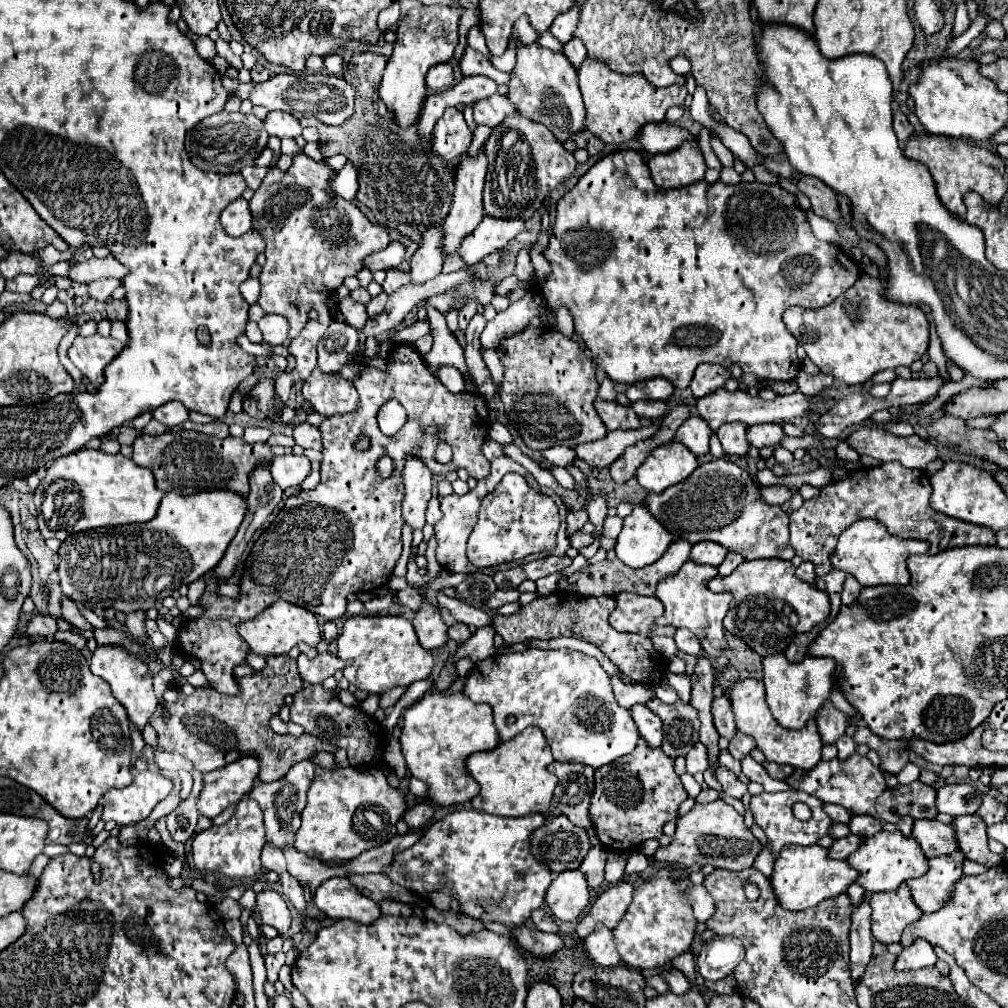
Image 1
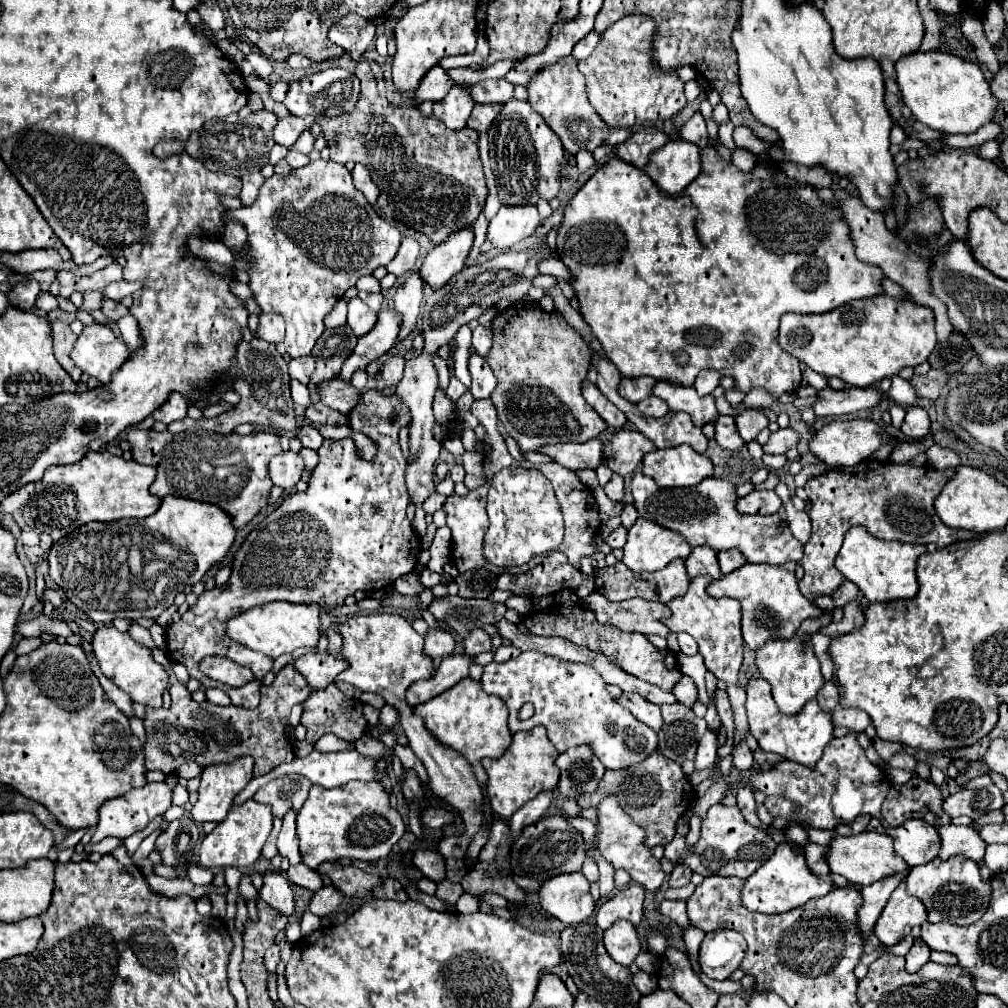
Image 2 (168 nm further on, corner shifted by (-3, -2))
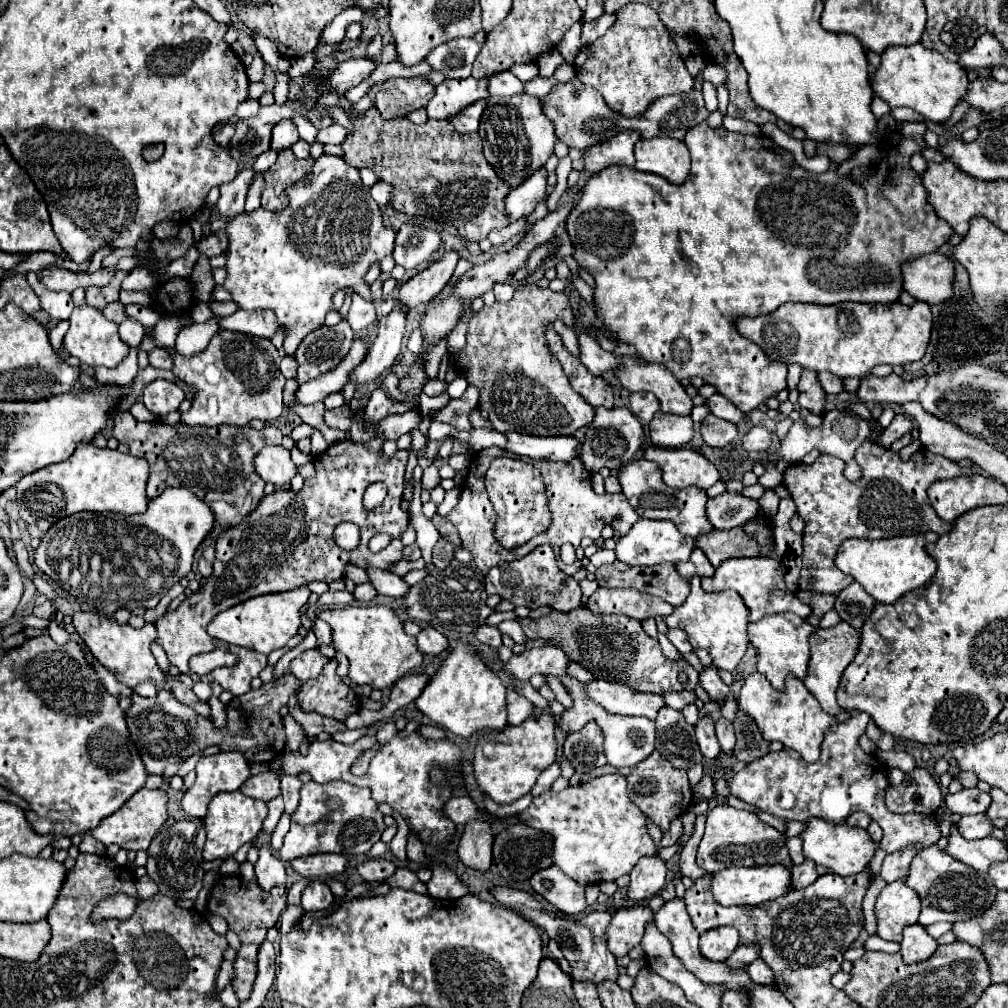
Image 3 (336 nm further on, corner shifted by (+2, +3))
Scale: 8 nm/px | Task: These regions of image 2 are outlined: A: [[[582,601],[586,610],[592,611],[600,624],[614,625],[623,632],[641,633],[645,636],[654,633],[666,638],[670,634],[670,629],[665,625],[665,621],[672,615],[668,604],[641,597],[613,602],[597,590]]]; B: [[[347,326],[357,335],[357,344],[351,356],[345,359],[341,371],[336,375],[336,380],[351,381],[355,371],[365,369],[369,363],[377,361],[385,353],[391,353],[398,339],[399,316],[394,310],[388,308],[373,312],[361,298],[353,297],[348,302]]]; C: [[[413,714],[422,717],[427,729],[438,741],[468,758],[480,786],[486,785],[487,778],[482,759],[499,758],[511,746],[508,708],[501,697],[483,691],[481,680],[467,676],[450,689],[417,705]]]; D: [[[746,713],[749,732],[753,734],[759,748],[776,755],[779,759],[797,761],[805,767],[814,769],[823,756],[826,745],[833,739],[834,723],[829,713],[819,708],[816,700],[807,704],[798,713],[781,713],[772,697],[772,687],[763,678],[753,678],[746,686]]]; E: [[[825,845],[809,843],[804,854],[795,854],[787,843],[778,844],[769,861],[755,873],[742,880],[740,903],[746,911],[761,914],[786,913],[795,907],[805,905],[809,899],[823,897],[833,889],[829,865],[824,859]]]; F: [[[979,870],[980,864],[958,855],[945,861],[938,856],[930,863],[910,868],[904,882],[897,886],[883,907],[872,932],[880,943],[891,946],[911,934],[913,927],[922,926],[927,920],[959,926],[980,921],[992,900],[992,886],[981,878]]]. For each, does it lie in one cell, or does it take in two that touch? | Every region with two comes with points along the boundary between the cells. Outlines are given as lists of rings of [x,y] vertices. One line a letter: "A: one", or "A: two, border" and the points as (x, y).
A: one
B: two, border (378, 312), (377, 320), (373, 326), (358, 338)
C: one
D: one
E: two, border (804, 854), (806, 867), (811, 872), (818, 875), (829, 874)
F: two, border (905, 882), (905, 891), (920, 901), (928, 919)

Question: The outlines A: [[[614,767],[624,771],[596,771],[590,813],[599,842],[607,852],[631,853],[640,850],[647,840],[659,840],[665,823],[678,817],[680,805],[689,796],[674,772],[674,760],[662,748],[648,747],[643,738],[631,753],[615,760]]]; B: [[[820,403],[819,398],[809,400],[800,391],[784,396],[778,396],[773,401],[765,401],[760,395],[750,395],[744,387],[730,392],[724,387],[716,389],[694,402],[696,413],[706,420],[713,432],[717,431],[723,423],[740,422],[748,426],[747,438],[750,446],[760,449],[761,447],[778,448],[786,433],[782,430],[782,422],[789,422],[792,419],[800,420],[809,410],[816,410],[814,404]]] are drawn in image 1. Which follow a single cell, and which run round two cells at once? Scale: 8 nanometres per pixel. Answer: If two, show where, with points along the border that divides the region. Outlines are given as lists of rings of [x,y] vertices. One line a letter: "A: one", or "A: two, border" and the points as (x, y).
A: one
B: two, border (780, 424), (770, 421), (748, 426)

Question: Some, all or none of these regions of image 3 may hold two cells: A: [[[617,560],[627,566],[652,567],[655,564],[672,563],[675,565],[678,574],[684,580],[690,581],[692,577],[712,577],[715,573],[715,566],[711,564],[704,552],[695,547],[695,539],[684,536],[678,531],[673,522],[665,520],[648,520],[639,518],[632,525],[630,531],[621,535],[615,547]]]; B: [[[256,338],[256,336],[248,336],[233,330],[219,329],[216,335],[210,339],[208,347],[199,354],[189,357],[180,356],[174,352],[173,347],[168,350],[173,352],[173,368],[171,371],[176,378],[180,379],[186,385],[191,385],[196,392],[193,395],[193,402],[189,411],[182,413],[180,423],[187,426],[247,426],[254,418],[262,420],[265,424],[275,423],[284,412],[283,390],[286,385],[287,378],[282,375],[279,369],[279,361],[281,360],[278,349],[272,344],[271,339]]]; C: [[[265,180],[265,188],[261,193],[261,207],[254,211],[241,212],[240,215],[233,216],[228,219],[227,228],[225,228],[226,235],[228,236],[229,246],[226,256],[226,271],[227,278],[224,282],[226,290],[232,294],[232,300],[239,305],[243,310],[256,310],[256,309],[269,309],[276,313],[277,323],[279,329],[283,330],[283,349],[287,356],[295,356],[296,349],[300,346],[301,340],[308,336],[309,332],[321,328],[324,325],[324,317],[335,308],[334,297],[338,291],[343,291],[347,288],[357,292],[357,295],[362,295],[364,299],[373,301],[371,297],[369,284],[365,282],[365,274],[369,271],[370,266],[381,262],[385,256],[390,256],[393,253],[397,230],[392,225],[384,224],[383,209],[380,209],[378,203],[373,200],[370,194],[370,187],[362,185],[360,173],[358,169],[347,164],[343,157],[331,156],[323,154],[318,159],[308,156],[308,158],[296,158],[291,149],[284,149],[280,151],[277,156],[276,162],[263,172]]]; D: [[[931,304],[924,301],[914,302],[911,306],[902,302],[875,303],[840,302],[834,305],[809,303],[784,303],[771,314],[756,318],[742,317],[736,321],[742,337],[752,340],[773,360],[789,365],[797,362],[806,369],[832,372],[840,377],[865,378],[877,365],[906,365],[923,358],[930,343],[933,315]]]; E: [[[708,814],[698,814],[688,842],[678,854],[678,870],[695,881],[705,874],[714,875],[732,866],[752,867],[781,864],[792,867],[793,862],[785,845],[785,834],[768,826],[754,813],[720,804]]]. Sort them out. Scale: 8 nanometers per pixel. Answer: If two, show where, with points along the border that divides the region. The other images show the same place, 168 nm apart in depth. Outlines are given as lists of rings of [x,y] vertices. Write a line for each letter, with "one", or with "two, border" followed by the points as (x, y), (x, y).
A: two, border (694, 546), (691, 549), (689, 558), (675, 565)
B: one
C: two, border (315, 160), (304, 177), (285, 190), (287, 203), (282, 208), (269, 210), (262, 207)
D: one
E: two, border (707, 814), (704, 831), (696, 848), (695, 859), (695, 863), (707, 873)

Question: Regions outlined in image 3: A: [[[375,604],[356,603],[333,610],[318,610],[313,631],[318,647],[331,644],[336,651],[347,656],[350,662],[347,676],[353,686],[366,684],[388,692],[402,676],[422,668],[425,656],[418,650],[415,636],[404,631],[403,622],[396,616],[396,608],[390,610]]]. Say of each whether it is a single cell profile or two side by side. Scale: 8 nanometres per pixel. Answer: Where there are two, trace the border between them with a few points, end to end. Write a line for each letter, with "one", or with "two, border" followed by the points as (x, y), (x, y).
A: two, border (317, 617), (320, 617), (328, 625), (331, 643)

